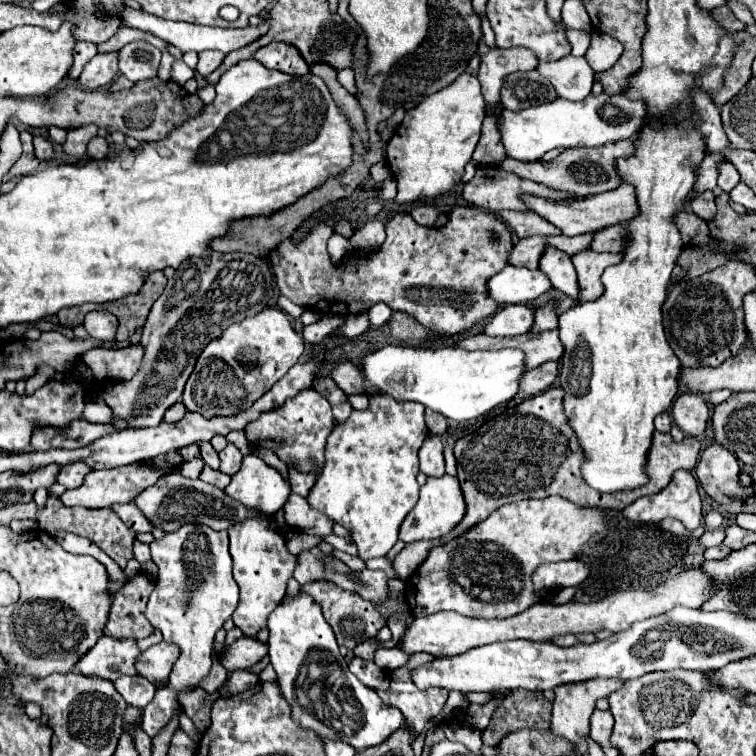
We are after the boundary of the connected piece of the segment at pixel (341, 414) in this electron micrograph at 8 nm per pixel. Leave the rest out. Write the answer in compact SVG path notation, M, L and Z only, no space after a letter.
M346 402L332 407L332 413L338 423L345 422L353 410L352 406Z

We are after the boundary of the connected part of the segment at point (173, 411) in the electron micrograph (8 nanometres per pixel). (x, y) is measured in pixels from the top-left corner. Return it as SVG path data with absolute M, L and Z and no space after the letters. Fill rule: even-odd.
M178 401L165 412L162 421L166 423L178 422L178 420L181 420L186 413L186 407L181 401Z

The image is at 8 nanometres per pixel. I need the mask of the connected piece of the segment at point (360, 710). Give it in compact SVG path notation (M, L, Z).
M300 592L294 600L278 604L270 614L268 630L270 664L278 674L280 694L292 708L292 720L300 728L312 730L320 738L342 740L356 750L364 750L380 744L394 730L404 726L398 708L386 706L372 688L358 682L348 670L330 624L310 596Z

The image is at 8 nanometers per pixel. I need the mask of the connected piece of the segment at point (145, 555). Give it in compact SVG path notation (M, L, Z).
M134 542L134 558L140 562L140 564L144 564L144 562L150 562L152 558L150 558L150 548L148 548L148 544L142 544L142 542Z

